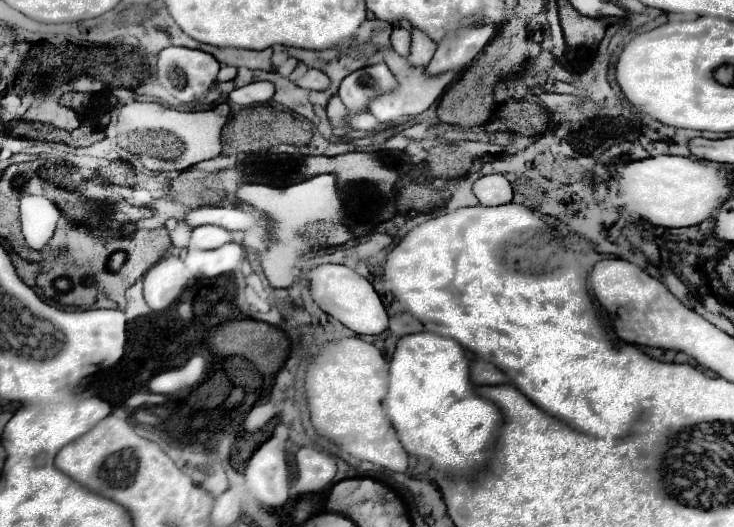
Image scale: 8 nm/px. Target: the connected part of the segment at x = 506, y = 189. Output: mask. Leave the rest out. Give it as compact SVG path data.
M484 175L472 183L480 205L506 205L512 201L512 185L504 175Z

